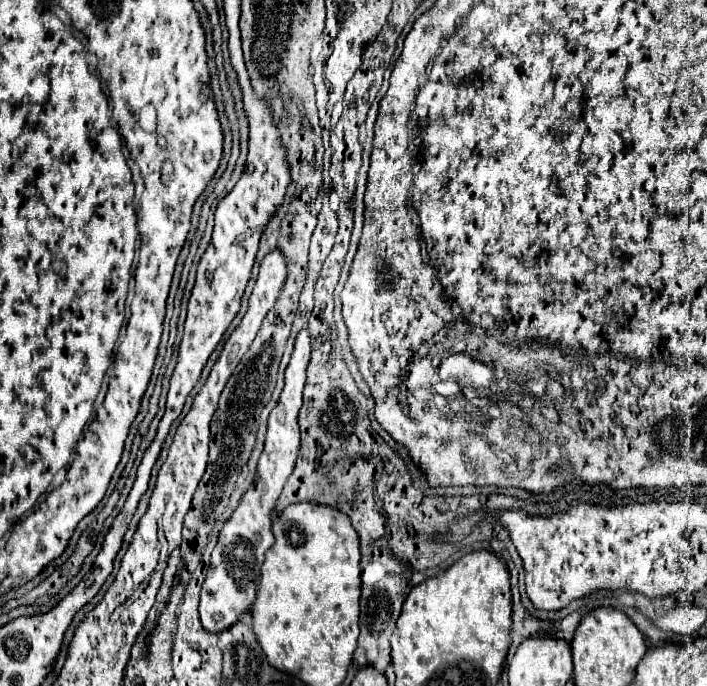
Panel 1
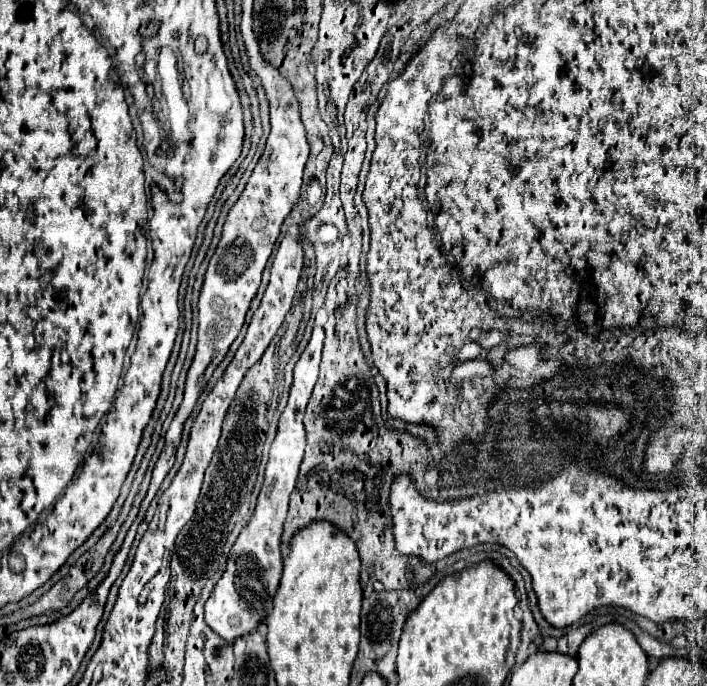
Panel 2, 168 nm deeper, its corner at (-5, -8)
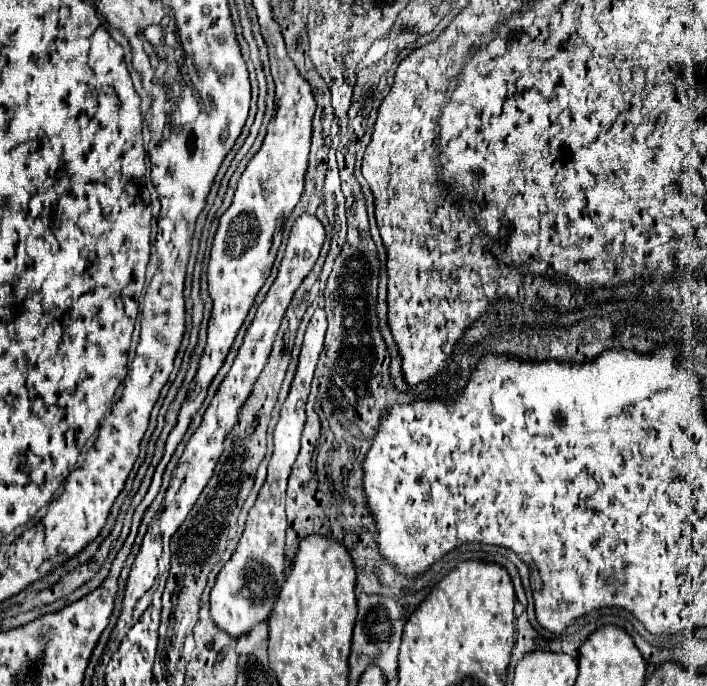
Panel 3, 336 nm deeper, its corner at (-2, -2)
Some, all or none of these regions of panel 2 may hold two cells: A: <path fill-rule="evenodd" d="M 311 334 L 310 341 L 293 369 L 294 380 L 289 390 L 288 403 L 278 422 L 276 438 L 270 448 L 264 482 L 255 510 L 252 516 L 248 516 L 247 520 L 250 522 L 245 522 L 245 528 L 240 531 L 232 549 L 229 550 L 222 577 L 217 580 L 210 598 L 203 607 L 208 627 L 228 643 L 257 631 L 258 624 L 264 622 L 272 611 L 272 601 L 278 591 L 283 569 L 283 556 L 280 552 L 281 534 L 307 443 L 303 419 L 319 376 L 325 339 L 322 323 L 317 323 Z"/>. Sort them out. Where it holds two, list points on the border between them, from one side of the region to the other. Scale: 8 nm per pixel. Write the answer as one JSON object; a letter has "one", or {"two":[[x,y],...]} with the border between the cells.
{"A":"one"}

